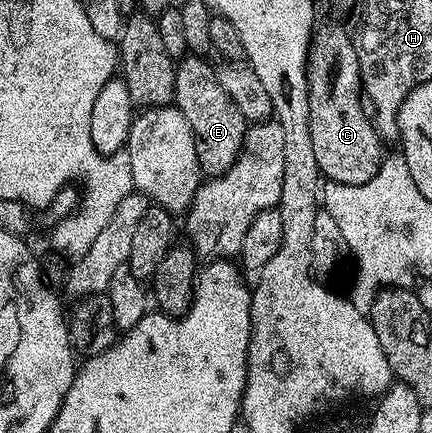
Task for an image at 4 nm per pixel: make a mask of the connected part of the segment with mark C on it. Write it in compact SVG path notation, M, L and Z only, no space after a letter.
M336 21L315 27L306 77L310 79L310 129L316 166L331 184L360 186L368 182L382 165L384 141L364 103L355 41Z

